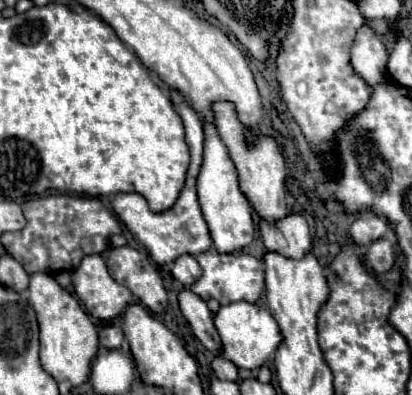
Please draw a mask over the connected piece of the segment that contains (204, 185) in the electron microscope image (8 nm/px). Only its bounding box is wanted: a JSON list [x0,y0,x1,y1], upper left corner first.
[197,124,255,252]

